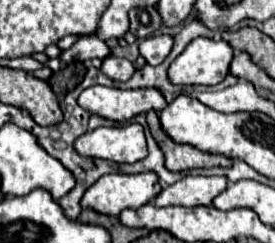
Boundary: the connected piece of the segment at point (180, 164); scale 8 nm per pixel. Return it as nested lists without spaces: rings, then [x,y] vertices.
[[[150,110],[146,120],[148,120],[148,126],[150,126],[150,132],[152,132],[154,140],[164,150],[168,170],[180,172],[180,170],[188,170],[188,168],[232,166],[232,160],[222,156],[222,154],[208,154],[208,152],[202,152],[202,150],[198,150],[198,148],[194,148],[190,144],[178,144],[174,140],[170,140],[170,136],[166,136],[166,132],[162,132],[158,112]]]

